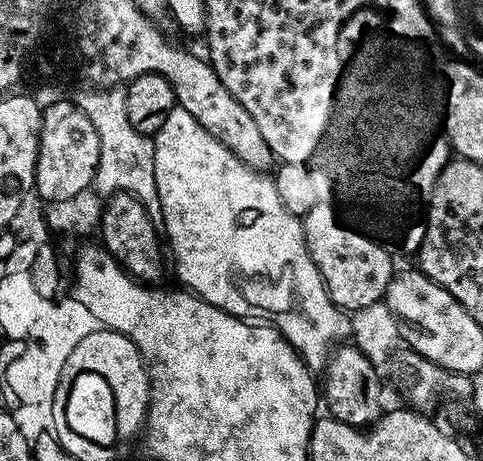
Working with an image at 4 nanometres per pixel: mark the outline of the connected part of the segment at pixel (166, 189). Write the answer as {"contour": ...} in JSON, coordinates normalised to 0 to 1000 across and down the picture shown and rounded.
{"contour":[[[369,230],[356,241],[319,302],[319,395],[327,395],[335,447],[335,503],[346,536],[348,529],[356,536],[371,614],[478,685],[561,698],[613,753],[640,798],[669,800],[702,729],[714,727],[716,685],[683,655],[675,620],[634,542],[623,471],[600,464],[600,456],[584,447],[561,388],[493,351],[493,343],[484,343],[451,299],[427,291],[381,234]]]}

